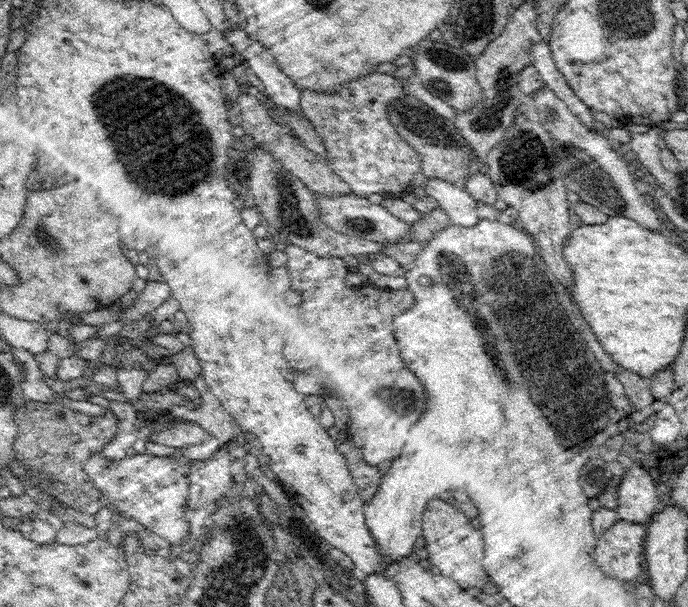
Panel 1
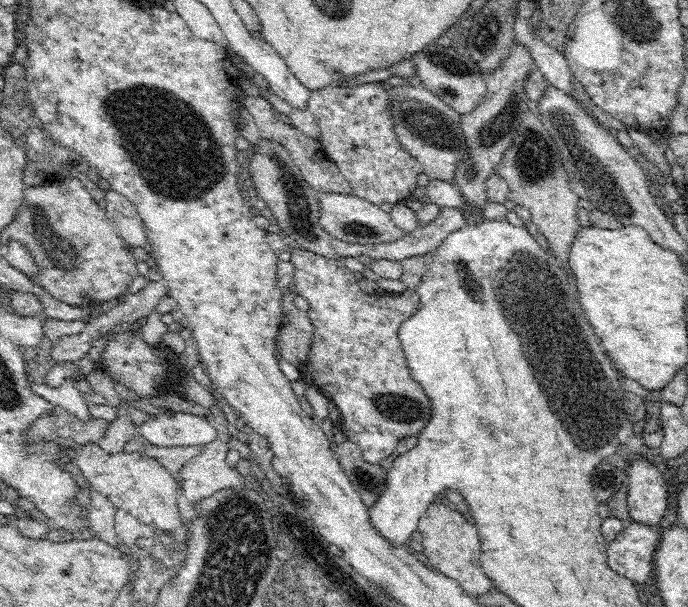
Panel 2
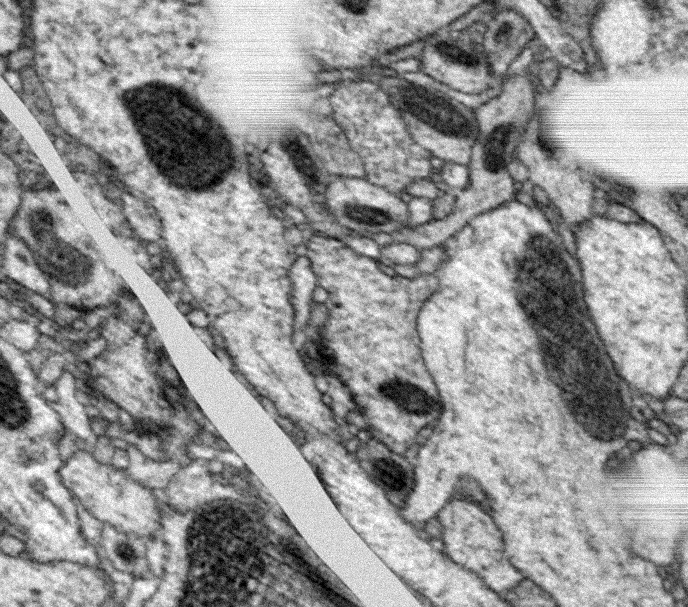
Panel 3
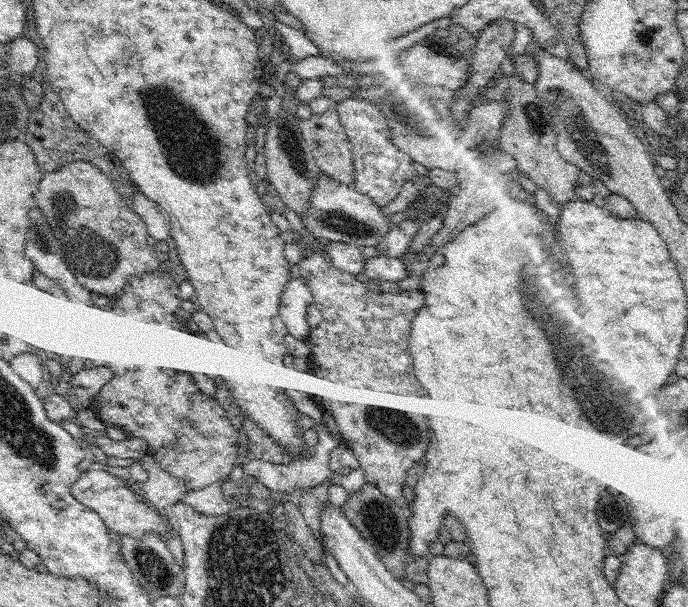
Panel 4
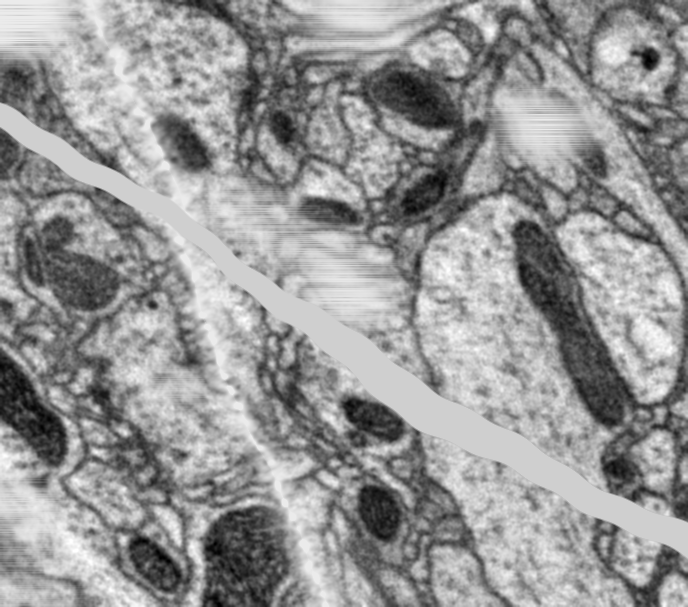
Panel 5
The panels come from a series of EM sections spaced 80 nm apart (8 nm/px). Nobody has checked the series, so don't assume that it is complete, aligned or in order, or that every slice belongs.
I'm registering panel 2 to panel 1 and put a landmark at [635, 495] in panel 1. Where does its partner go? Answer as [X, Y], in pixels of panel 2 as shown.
[642, 500]

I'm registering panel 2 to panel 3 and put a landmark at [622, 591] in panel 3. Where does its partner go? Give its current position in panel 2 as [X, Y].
[602, 606]

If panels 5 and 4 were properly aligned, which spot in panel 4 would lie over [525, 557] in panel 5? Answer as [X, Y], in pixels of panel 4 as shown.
[534, 582]

